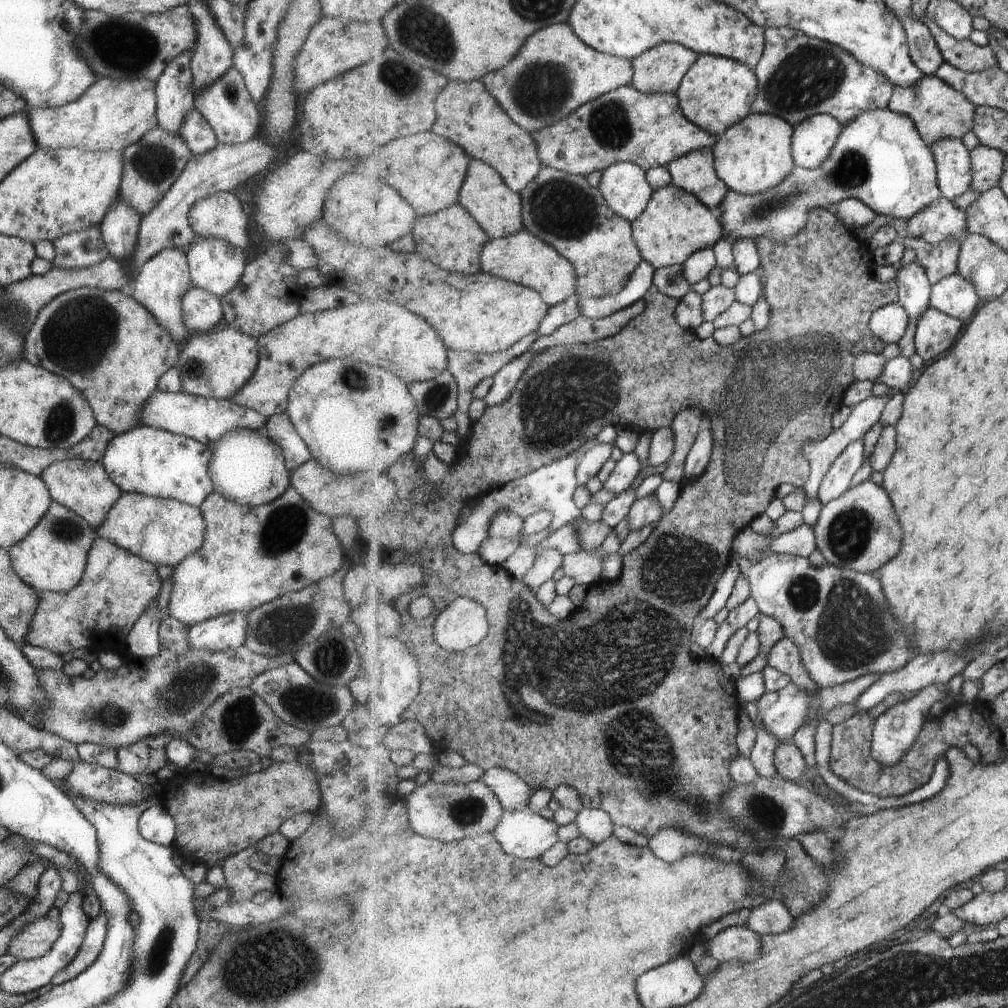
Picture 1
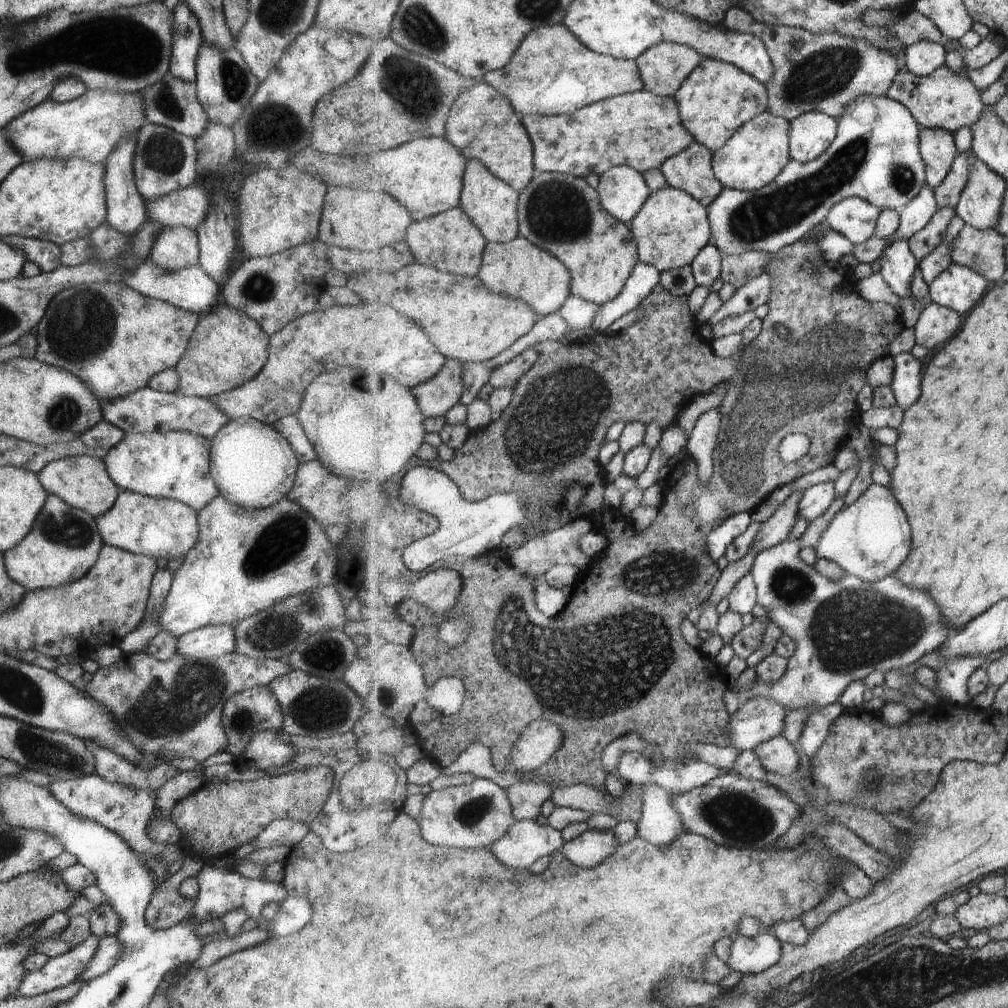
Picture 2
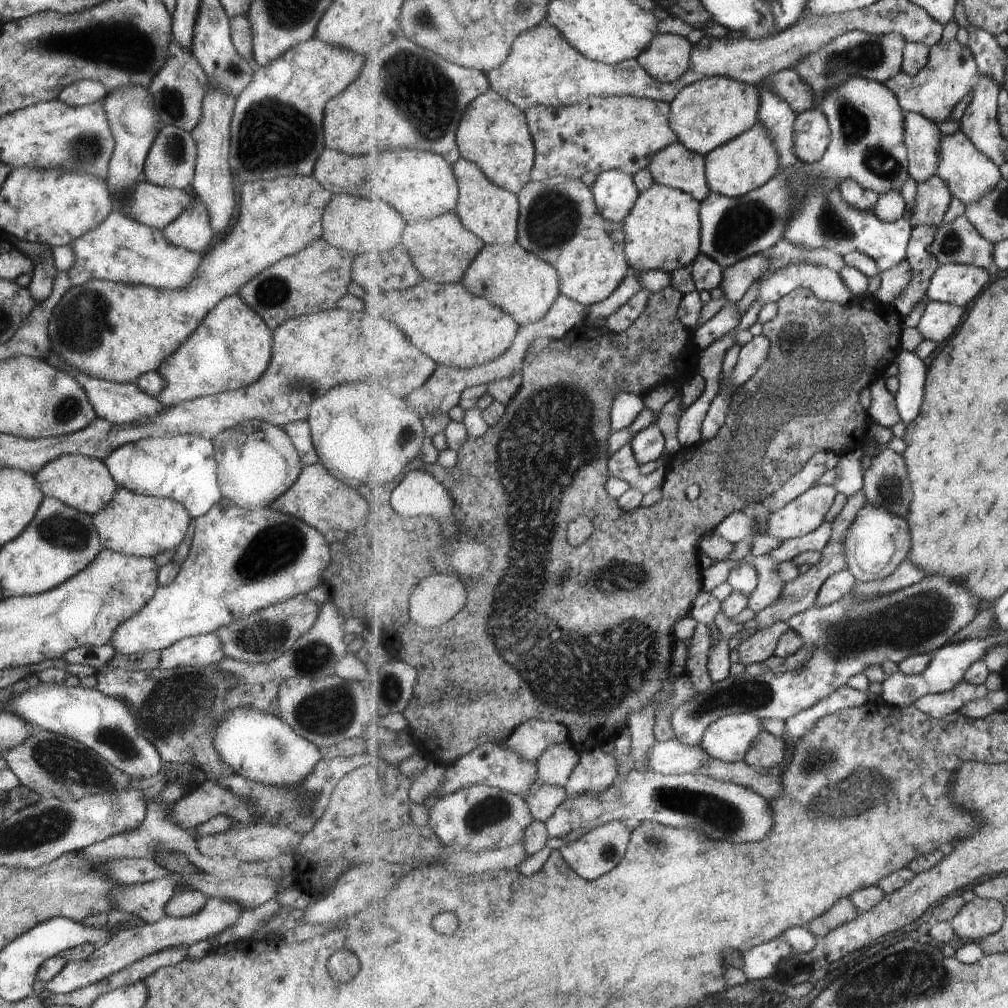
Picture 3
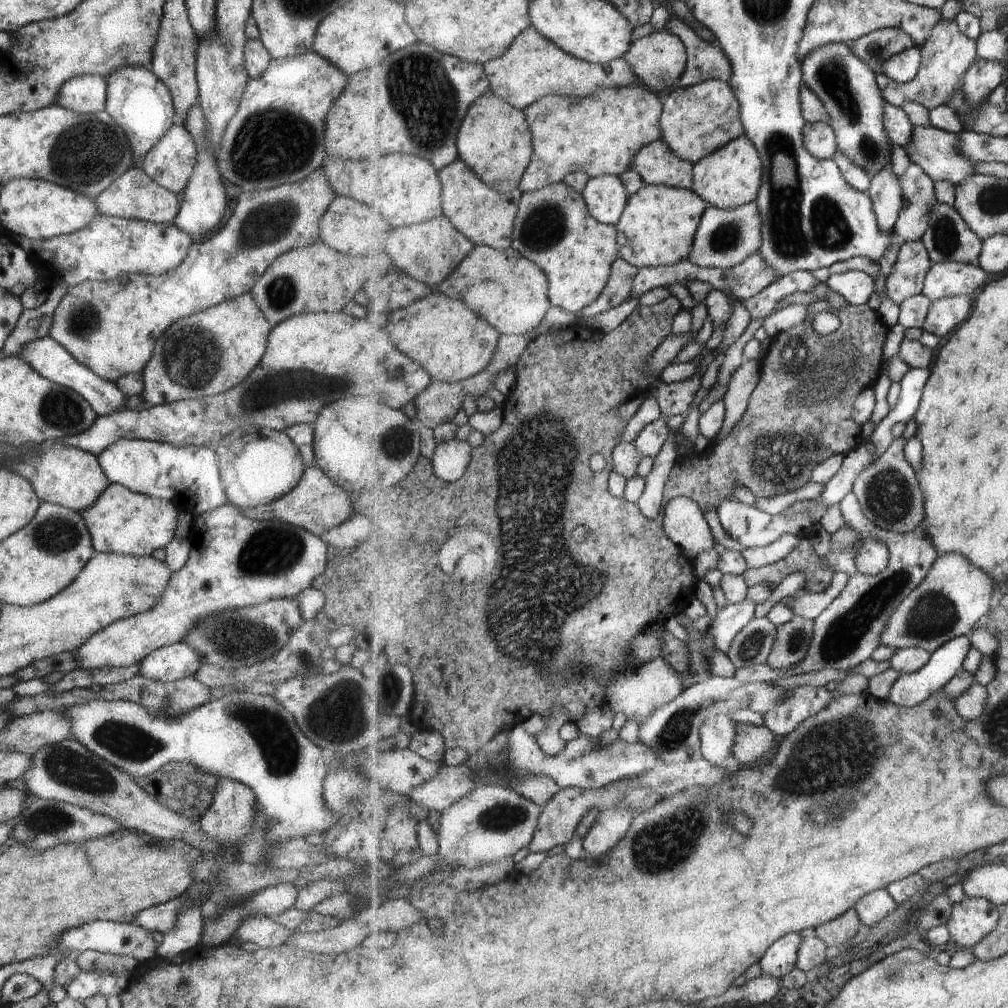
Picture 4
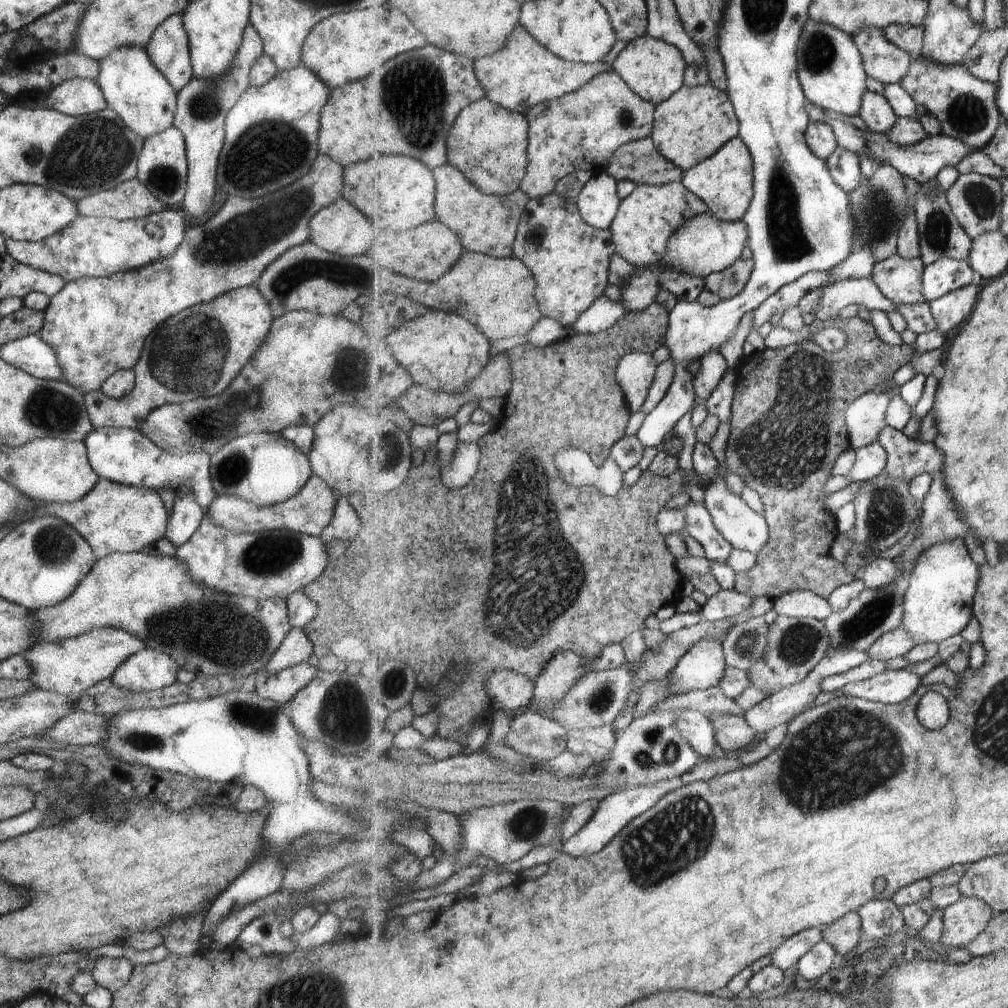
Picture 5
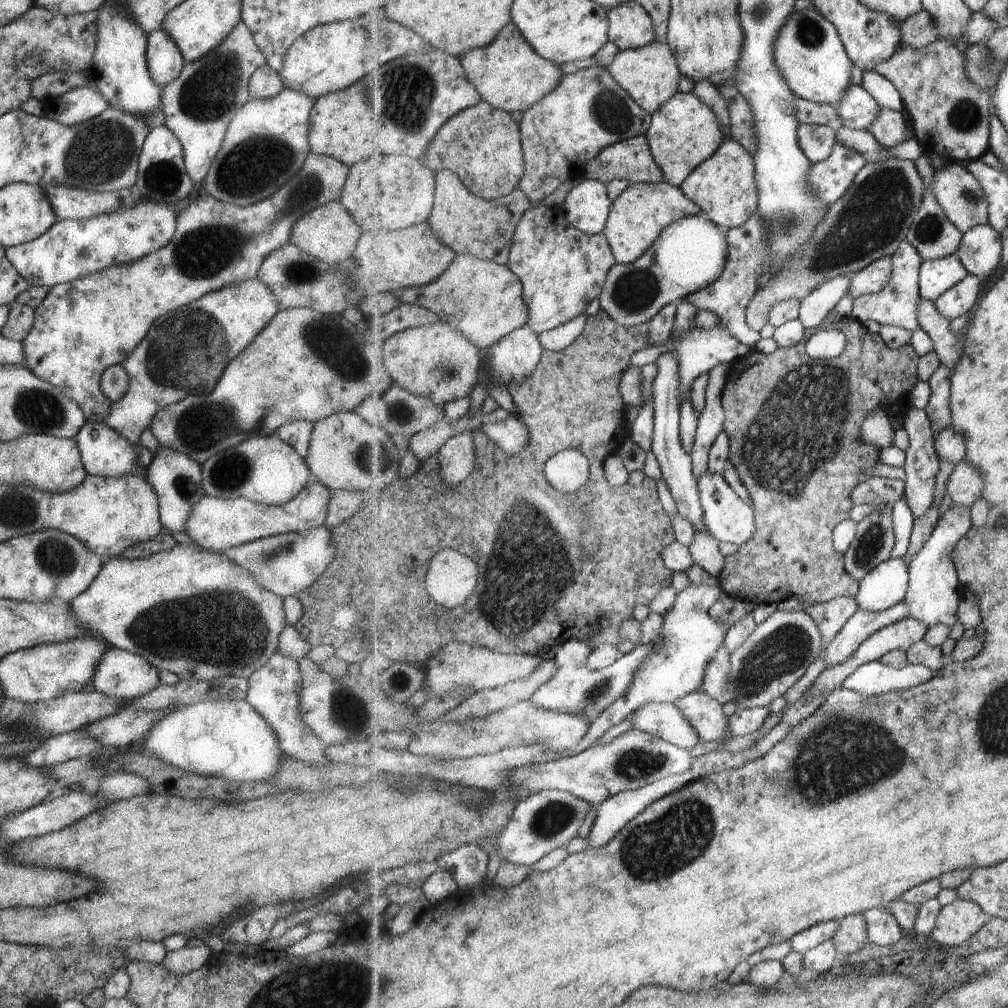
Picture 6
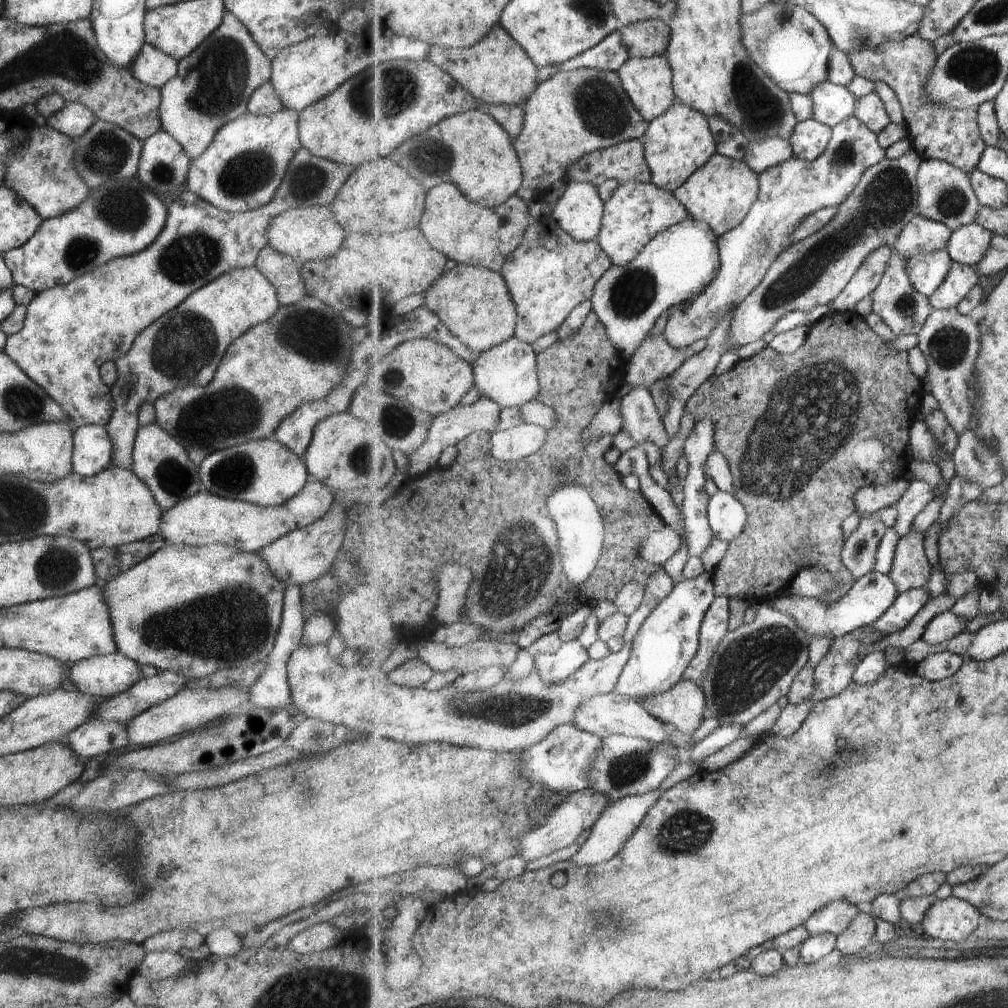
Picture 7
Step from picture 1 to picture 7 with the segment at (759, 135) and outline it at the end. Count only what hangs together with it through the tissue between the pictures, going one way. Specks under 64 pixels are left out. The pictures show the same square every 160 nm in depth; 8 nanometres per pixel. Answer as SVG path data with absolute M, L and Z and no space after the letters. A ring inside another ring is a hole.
M717 153L674 194L688 209L691 217L709 224L720 237L737 228L747 218L751 207L758 199L759 191L760 175L745 159L738 161Z

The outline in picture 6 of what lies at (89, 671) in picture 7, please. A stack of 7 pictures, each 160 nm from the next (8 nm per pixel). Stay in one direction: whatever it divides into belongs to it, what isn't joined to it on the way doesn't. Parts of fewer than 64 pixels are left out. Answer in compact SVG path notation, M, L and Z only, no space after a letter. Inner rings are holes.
M109 646L96 662L90 680L98 693L129 700L159 685L158 672L142 656Z

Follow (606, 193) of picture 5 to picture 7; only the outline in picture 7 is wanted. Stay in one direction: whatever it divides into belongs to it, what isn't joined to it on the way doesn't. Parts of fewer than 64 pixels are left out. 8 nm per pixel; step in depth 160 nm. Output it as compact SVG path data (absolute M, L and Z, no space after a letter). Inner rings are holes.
M569 182L553 206L552 217L575 240L597 241L604 219L605 203L598 187L591 183Z

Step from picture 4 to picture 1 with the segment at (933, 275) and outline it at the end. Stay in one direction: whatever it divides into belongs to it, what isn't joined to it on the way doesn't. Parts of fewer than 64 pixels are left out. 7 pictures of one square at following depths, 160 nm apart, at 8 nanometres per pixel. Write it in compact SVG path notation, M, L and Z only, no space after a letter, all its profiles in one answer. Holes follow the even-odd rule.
M958 272L932 285L930 306L959 320L971 320L983 304L973 281Z

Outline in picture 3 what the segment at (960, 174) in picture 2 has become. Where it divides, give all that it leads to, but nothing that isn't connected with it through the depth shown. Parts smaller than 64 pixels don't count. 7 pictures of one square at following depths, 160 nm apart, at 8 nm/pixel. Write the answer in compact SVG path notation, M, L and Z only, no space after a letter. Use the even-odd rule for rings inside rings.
M937 174L917 184L918 195L907 220L913 229L920 225L940 226L953 198L948 184Z

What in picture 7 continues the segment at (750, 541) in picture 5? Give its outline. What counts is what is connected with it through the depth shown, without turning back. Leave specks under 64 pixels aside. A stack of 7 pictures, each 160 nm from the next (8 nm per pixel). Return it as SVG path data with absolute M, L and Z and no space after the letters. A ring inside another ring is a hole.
M717 491L708 504L708 517L714 536L730 543L744 531L748 512L733 494Z

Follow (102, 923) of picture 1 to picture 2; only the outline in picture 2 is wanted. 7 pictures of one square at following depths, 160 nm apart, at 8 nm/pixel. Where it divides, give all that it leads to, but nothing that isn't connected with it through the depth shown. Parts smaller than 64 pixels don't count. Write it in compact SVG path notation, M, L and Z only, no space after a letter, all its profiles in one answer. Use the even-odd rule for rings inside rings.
M115 935L102 936L93 958L78 977L92 979L105 974L120 959L121 951L121 943Z

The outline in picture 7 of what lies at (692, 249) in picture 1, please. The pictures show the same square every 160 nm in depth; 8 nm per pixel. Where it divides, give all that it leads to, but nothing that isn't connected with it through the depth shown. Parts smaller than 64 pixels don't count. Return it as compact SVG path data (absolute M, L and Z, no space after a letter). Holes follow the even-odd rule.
M652 182L621 183L605 203L604 219L597 241L614 265L625 266L632 263L657 235L675 227L689 216L688 209L674 193L665 191Z

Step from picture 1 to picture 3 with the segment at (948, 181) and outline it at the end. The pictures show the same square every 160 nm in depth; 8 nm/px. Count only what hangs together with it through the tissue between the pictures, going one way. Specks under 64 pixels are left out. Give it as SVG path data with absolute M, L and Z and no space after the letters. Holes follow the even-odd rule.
M904 111L904 141L908 148L909 172L917 183L935 175L941 160L940 128L922 114Z

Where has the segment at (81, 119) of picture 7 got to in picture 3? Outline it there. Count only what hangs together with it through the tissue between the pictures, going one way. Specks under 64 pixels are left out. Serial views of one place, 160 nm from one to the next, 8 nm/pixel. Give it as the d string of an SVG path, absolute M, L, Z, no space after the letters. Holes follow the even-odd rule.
M79 79L59 91L57 99L70 107L90 105L103 100L106 88L96 80Z

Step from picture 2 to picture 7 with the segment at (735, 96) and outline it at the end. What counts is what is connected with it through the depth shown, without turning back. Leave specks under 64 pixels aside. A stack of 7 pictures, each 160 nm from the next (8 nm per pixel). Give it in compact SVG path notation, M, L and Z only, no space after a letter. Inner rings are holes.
M677 102L664 115L650 122L648 131L640 139L644 141L645 158L652 170L652 183L670 193L687 183L717 154L717 144L709 130L707 117L689 105Z

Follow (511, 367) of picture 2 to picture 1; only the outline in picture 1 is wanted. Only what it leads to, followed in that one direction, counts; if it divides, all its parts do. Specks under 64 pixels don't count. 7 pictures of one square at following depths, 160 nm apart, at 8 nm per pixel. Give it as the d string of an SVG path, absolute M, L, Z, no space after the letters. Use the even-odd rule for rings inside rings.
M643 298L633 306L620 310L604 319L591 319L579 316L570 324L565 324L554 334L539 337L530 350L541 353L555 346L570 346L571 344L591 344L604 338L611 338L619 334L624 328L640 314L645 312L647 301Z

